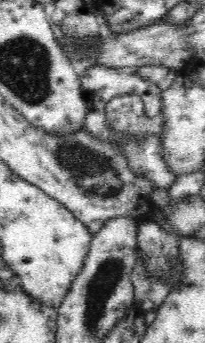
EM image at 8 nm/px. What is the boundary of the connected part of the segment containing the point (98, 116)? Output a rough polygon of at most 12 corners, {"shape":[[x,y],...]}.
{"shape":[[92,66],[80,76],[87,104],[83,126],[108,138],[106,105],[138,96],[144,114],[161,112],[163,91],[137,67]]}

